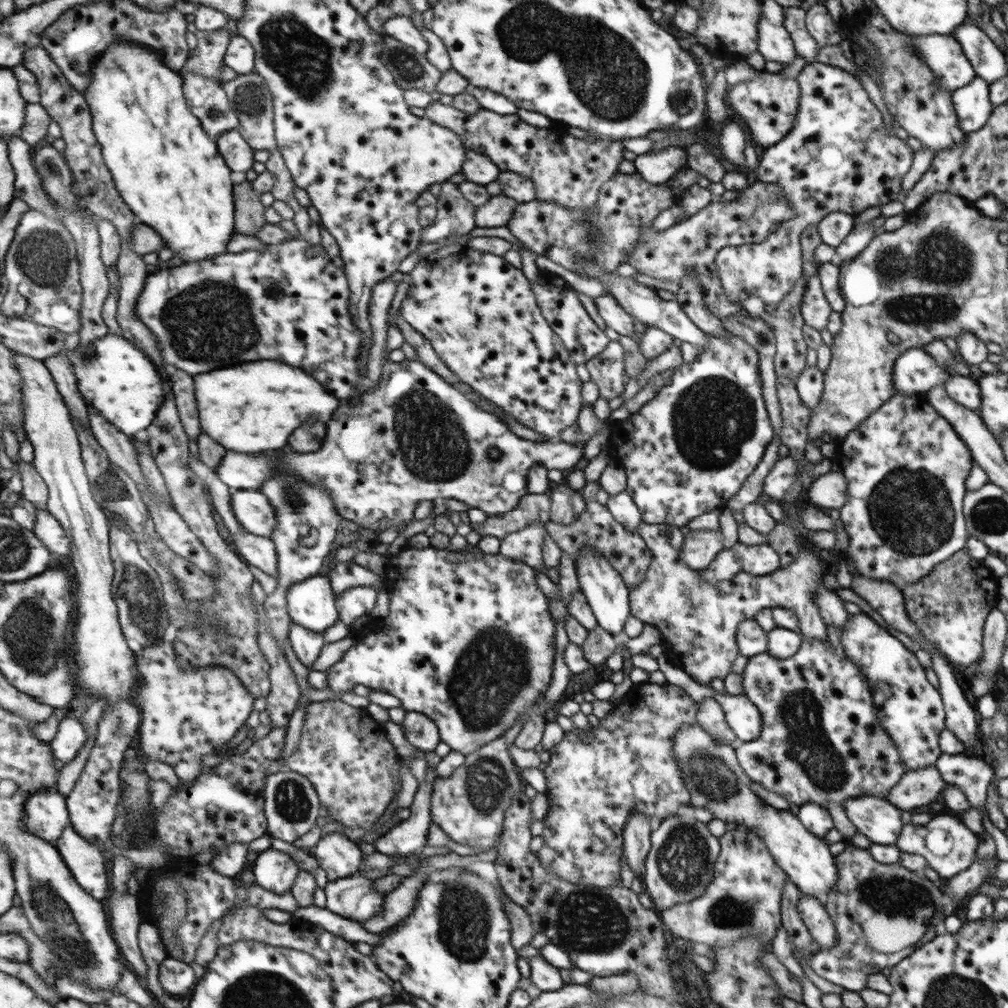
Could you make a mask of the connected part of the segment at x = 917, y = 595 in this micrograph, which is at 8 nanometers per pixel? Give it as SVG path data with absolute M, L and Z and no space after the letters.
M964 548L964 552L958 551L956 556L952 555L952 560L946 559L938 563L934 570L924 576L924 580L910 583L901 590L907 616L914 622L918 632L928 642L934 644L951 664L968 668L974 662L979 662L983 656L982 628L986 628L984 622L987 622L987 615L996 609L996 600L998 600L998 584L994 580L996 578L990 574L990 570L982 566L982 562L978 562L975 557L970 556L968 550Z

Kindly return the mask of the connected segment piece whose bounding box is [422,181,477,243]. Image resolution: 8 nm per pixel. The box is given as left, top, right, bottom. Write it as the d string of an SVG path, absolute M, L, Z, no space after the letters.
M447 181L437 197L438 214L434 222L423 228L424 243L435 243L450 235L461 237L476 228L476 207L464 198L458 185Z

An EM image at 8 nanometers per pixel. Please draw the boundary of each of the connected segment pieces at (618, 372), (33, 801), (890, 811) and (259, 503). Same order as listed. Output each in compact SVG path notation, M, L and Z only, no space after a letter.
M610 341L600 354L586 361L586 367L598 385L599 397L610 400L624 392L629 375L624 366L624 349L618 341Z
M58 786L30 796L24 821L36 835L56 843L73 824L68 797L60 794Z
M860 796L860 798L850 798L844 802L846 816L858 829L858 833L867 836L871 842L876 844L896 844L900 830L902 830L902 811L884 798L876 796Z
M235 490L233 508L240 523L252 534L273 537L278 516L272 502L260 490Z

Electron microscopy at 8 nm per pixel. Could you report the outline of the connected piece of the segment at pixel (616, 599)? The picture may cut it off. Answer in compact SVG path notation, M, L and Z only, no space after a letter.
M586 550L584 556L578 558L575 566L580 591L584 594L583 596L590 606L594 617L596 617L597 623L610 634L623 636L627 620L630 618L631 606L628 606L628 604L631 604L631 602L628 602L628 591L630 589L626 586L622 576L596 550Z

